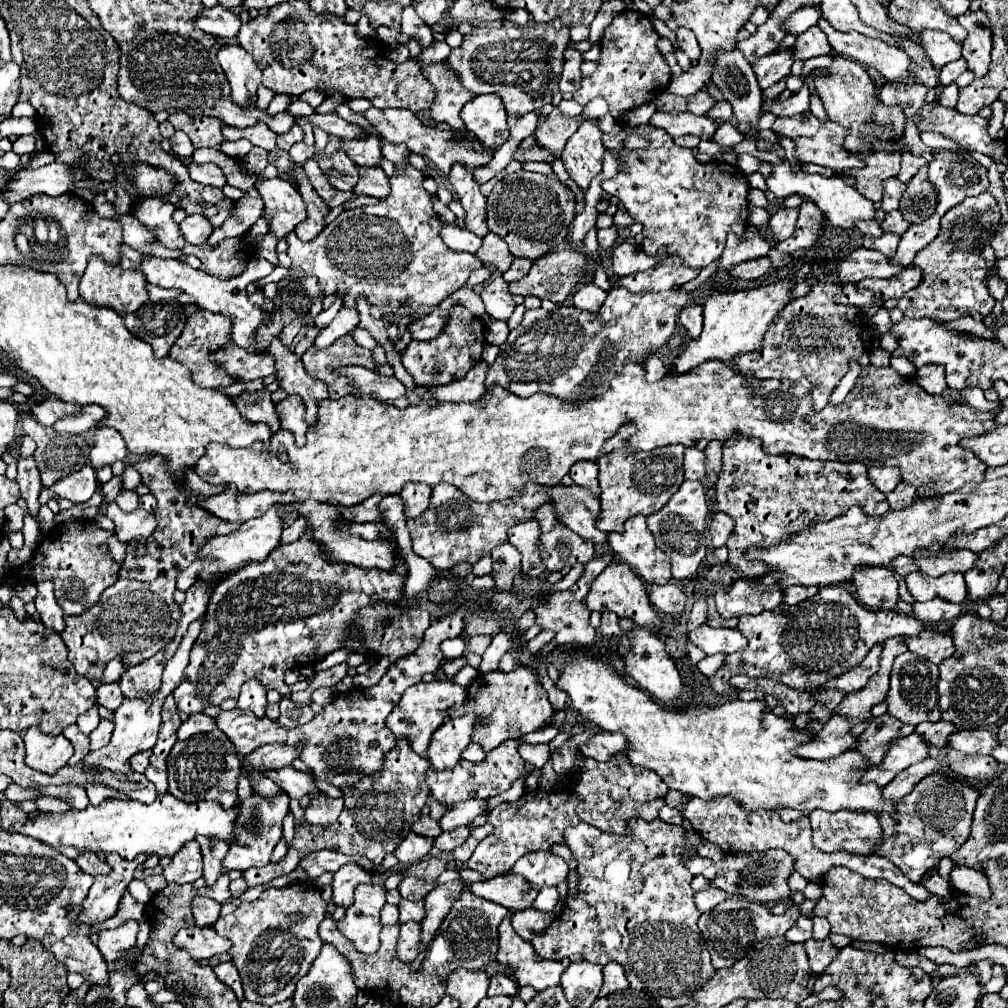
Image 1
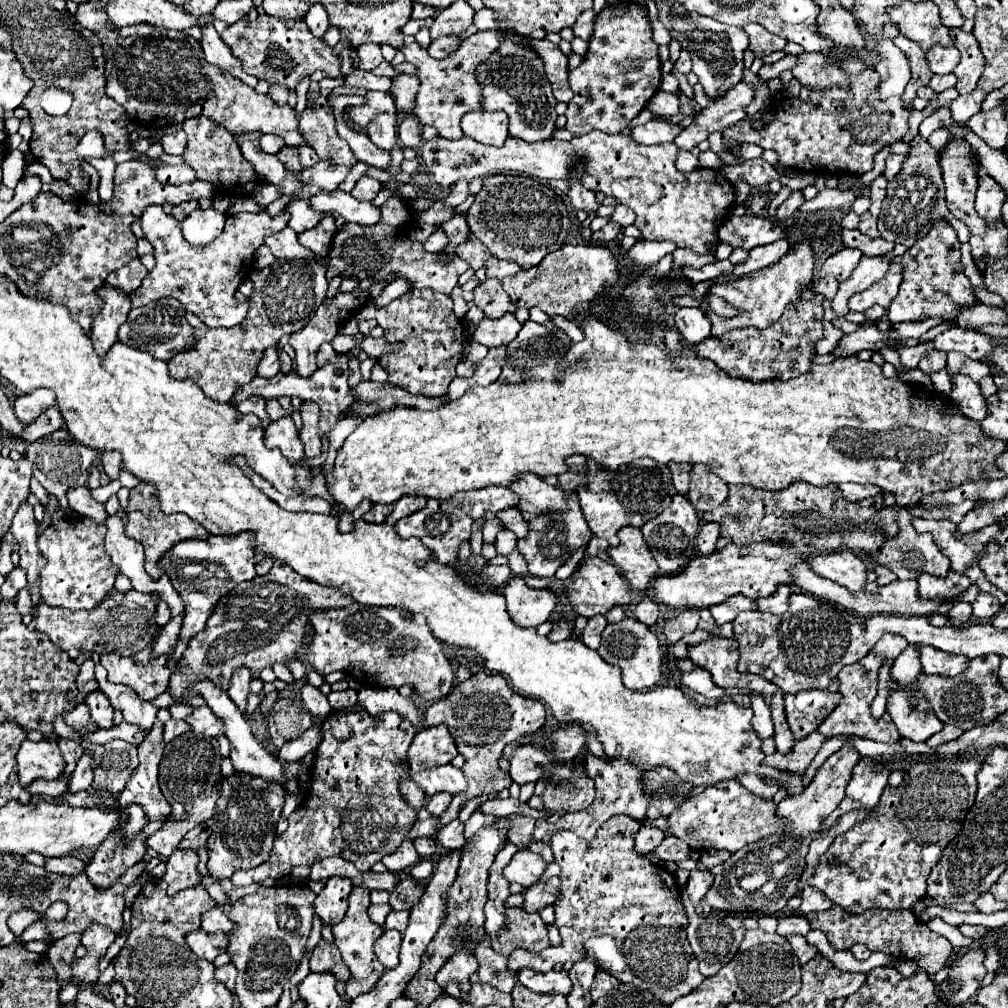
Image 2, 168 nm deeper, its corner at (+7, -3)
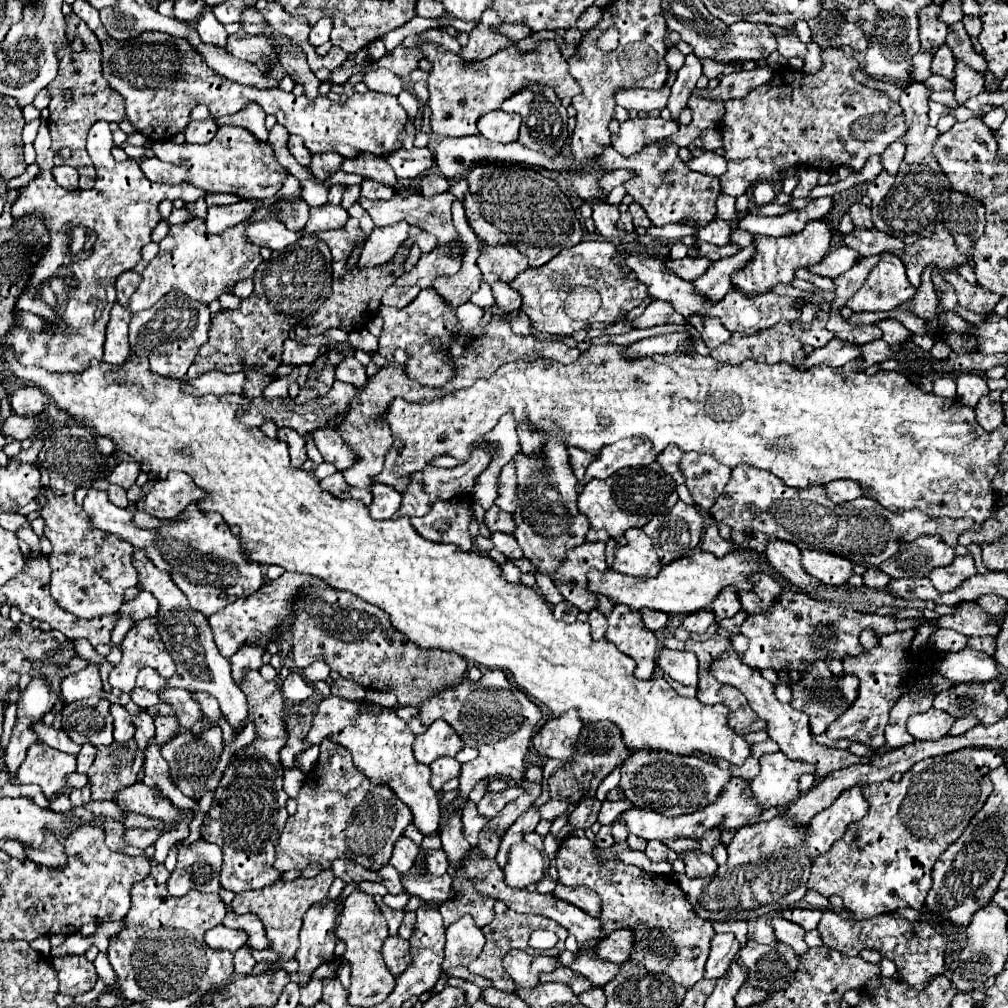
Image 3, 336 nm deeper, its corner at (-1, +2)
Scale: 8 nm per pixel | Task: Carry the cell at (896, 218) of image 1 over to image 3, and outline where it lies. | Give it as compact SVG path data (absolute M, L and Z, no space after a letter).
M854 204L850 208L850 218L852 218L852 224L856 228L874 228L872 220L870 220L870 208L864 206L864 204Z

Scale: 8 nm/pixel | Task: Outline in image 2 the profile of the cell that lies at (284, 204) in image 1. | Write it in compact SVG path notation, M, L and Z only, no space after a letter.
M294 199L286 205L286 211L290 213L290 221L288 221L288 227L294 229L296 233L302 233L306 229L312 229L320 219L322 219L322 213L318 211L312 211L310 205L304 201L304 199Z

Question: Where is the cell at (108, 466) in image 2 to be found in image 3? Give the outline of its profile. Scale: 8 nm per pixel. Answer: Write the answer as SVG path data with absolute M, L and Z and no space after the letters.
M120 462L120 464L112 470L112 474L108 476L108 482L110 482L110 484L118 484L118 486L124 488L124 490L130 490L130 488L136 484L138 474L140 474L138 464L134 464L134 462Z

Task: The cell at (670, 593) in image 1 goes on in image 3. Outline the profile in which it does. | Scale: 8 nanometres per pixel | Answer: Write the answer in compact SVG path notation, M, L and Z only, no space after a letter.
M646 608L646 612L640 612L640 614L642 614L644 626L646 626L648 630L652 630L652 632L660 630L660 628L666 624L666 620L668 620L668 614L656 612L656 610L648 610L648 608Z

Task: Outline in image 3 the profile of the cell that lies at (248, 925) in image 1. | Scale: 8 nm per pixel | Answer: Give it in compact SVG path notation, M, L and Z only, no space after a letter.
M322 870L316 878L296 878L292 882L280 880L276 884L264 886L260 890L236 894L236 898L230 904L230 910L236 914L246 914L246 912L256 914L264 922L266 936L272 942L272 948L282 956L278 962L278 964L282 964L282 962L294 958L294 954L298 950L298 932L300 932L306 910L310 908L310 904L328 896L332 882L334 882L334 872L330 872L330 870Z

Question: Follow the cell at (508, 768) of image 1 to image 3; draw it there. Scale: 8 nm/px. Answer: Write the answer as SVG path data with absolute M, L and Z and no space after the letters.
M438 758L430 764L430 770L432 770L430 784L436 792L440 792L444 782L460 776L460 762L456 758Z

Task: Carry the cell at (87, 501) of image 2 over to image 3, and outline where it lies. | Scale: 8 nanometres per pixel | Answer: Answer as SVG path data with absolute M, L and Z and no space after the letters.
M88 490L84 504L84 512L90 516L94 526L102 532L110 532L120 540L132 542L134 548L150 550L146 556L154 562L156 568L166 570L174 584L186 594L192 608L198 608L204 616L210 616L224 606L228 606L226 598L218 594L226 592L228 596L252 595L258 592L264 578L260 572L260 564L246 562L240 554L240 538L230 534L230 528L222 524L222 516L216 512L202 512L196 502L188 504L182 514L160 528L138 528L132 524L132 512L126 508L118 508L108 500L106 492Z

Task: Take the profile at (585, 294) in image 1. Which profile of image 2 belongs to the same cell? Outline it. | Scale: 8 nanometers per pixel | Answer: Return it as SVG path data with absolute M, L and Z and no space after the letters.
M588 313L586 317L580 319L580 329L584 333L584 341L574 343L568 353L566 353L566 365L570 365L566 369L566 373L562 375L562 381L558 383L546 383L540 379L530 379L518 385L504 385L500 381L488 385L488 387L472 387L468 389L460 399L456 401L448 401L442 407L434 409L434 411L420 411L414 407L394 407L390 411L382 411L380 415L372 415L366 417L364 423L346 437L344 445L336 451L336 461L334 467L330 471L324 471L324 467L314 467L316 473L324 473L326 477L326 487L332 495L332 503L324 501L322 497L302 497L302 495L282 495L278 493L264 477L260 477L258 473L254 473L248 465L246 459L242 455L234 455L230 457L230 463L242 467L242 471L246 473L246 477L250 477L250 481L254 483L254 487L258 487L262 493L266 493L272 501L276 501L280 507L284 507L286 511L312 511L312 513L352 513L354 507L362 501L362 499L370 499L372 503L396 503L402 495L424 495L424 497L434 497L434 499L450 499L454 493L460 491L474 491L474 489L482 489L488 485L512 485L514 481L518 481L518 477L522 477L522 473L534 473L538 477L548 477L548 475L560 475L566 471L566 457L570 455L584 455L592 461L596 461L598 465L606 467L606 469L618 469L622 463L630 463L636 457L652 457L658 463L668 463L668 461L680 461L680 463L704 463L712 469L712 473L716 473L720 479L724 479L726 483L746 483L754 489L766 489L766 491L780 491L780 489L788 489L792 483L796 481L808 481L812 485L840 485L846 481L852 483L872 483L882 487L886 493L894 493L896 495L896 503L900 507L906 507L910 511L912 517L924 517L924 519L936 520L950 520L955 524L962 521L962 517L975 507L972 500L967 500L966 504L953 504L952 507L928 507L920 503L922 495L934 493L934 491L946 491L952 487L958 487L964 481L982 481L982 479L1000 479L1004 473L994 465L994 457L998 453L1002 453L1006 449L1006 443L994 437L984 437L986 433L982 433L982 425L974 419L968 419L962 415L962 411L958 409L956 403L952 403L948 397L940 395L940 393L932 393L926 387L914 387L908 383L902 383L900 379L892 377L886 379L882 375L882 367L876 365L874 361L860 361L856 357L844 357L844 359L836 359L830 365L814 365L810 373L798 375L790 381L764 381L764 383L752 383L746 379L734 379L730 377L726 371L722 371L714 361L710 359L702 359L702 357L668 357L660 347L650 345L650 343L630 343L624 339L624 335L612 331L608 325L604 325L594 313Z

